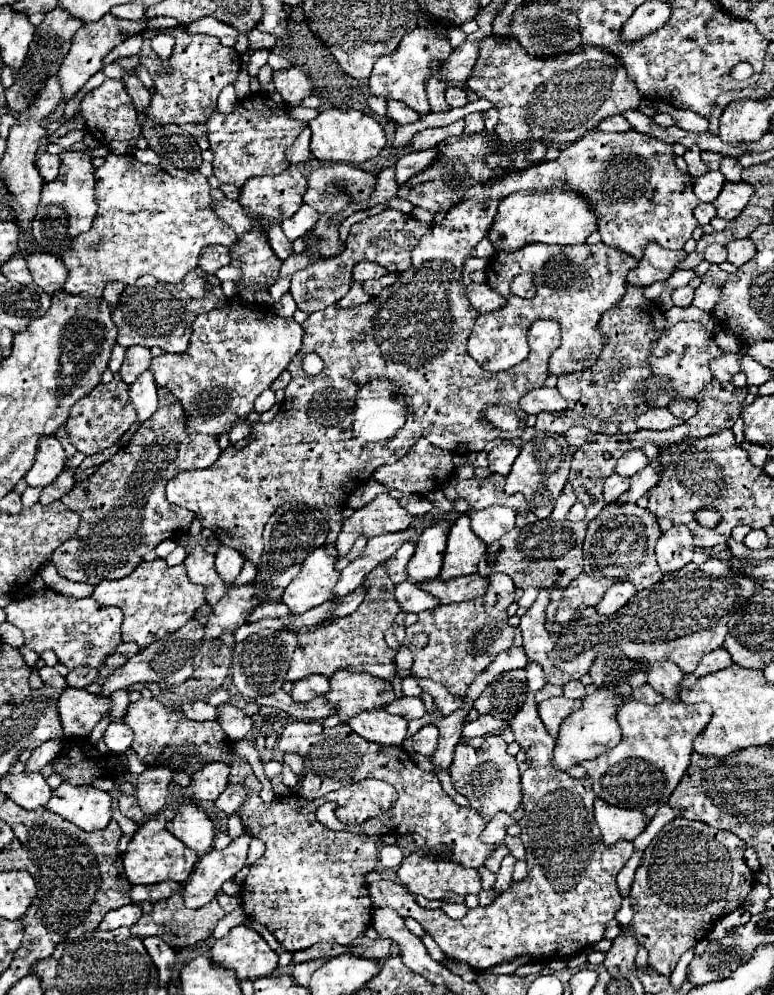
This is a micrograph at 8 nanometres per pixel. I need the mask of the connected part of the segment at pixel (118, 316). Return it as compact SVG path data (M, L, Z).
M152 275L140 277L134 285L128 285L118 301L112 321L118 327L116 341L124 347L142 345L142 347L160 347L166 353L186 353L190 347L192 321L200 313L208 313L214 307L226 303L222 289L212 289L206 293L200 289L200 279L182 279L182 283L170 285L156 281Z

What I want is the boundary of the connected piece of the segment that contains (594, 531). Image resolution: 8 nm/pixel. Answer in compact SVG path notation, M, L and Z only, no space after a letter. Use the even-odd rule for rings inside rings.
M606 505L602 513L588 525L584 539L584 571L566 587L556 623L568 623L580 605L598 605L604 593L620 581L630 581L638 591L652 587L662 579L662 571L654 559L654 545L660 539L656 517L638 505Z

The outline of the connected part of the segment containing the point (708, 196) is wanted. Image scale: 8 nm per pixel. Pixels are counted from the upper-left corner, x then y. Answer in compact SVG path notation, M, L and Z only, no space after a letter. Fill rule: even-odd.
M708 171L708 173L694 179L694 195L702 203L712 203L718 197L724 181L726 179L724 179L724 175L720 171Z

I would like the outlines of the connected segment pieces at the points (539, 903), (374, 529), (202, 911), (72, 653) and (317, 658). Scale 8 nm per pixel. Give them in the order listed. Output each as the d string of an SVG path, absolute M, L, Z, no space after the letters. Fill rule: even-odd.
M534 661L526 667L528 675L528 693L524 699L524 705L510 721L510 729L514 733L514 739L520 743L520 749L528 755L528 769L522 773L522 793L524 793L524 817L518 821L522 827L522 843L528 851L532 851L532 863L528 863L528 875L522 881L516 881L510 885L508 891L500 893L488 907L474 907L466 913L462 919L450 919L442 909L422 909L414 897L398 883L394 881L378 881L368 885L368 893L372 897L374 907L390 907L398 911L402 917L414 917L426 933L432 935L432 939L438 943L438 947L446 953L450 959L458 959L468 963L472 969L484 971L498 963L510 963L518 957L528 957L532 961L540 959L560 959L560 957L574 957L582 953L588 945L598 943L604 939L604 929L608 921L612 921L620 909L622 897L618 893L616 875L626 865L626 861L634 853L634 845L630 841L618 841L614 847L606 847L602 843L600 831L594 823L594 791L590 777L574 779L564 771L554 771L550 759L554 751L554 737L546 731L542 719L538 717L538 705L534 703L534 693L540 691L546 685L542 667Z
M378 495L368 505L356 509L348 519L344 519L342 529L336 539L336 549L340 555L346 555L358 535L376 537L382 533L394 533L408 529L412 525L412 515L398 505L390 495Z
M180 887L178 891L172 893L172 897L168 899L162 899L158 903L154 903L154 909L152 913L146 913L138 919L138 923L134 923L130 927L130 933L134 937L138 937L140 941L146 939L146 937L160 937L162 941L166 941L174 951L182 951L190 945L200 945L204 939L208 939L216 927L216 923L224 917L224 911L218 903L218 899L212 899L208 905L200 907L200 909L188 909L184 905L184 899L182 899L182 893L184 893L184 887Z
M40 589L26 595L22 601L12 601L4 607L6 621L16 625L26 639L26 645L42 653L52 649L58 655L58 661L68 669L74 667L96 667L104 665L104 659L118 647L120 643L120 625L122 611L118 607L104 607L94 603L94 599L70 599L52 589Z
M382 563L366 575L364 589L366 589L364 601L352 615L338 617L332 623L328 623L326 627L324 625L322 627L300 627L300 629L292 627L292 625L284 627L286 631L294 631L298 637L298 647L292 655L290 669L286 671L286 681L294 683L294 681L304 679L314 673L322 673L322 675L330 677L340 669L352 671L352 673L366 671L370 675L392 681L392 675L396 673L394 665L392 665L396 651L386 645L384 633L386 633L386 629L392 627L392 623L400 611L398 611L398 603L394 603L394 589L392 589L392 583L390 583Z

